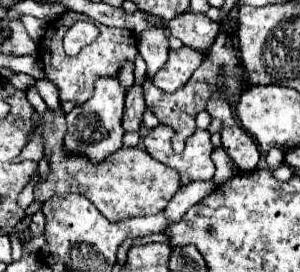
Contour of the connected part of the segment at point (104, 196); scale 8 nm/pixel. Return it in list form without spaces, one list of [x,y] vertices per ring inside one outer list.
[[[64,112],[52,114],[52,124],[44,126],[44,156],[50,162],[50,174],[42,186],[34,190],[34,198],[44,202],[60,192],[76,192],[84,194],[88,200],[94,202],[94,206],[112,222],[120,222],[126,218],[136,216],[148,216],[158,214],[166,208],[166,204],[174,198],[174,194],[180,190],[180,178],[176,170],[170,170],[168,166],[156,162],[146,154],[146,150],[140,148],[120,148],[114,152],[108,160],[100,164],[90,164],[86,158],[80,156],[68,156],[62,148],[62,138],[66,132]]]

